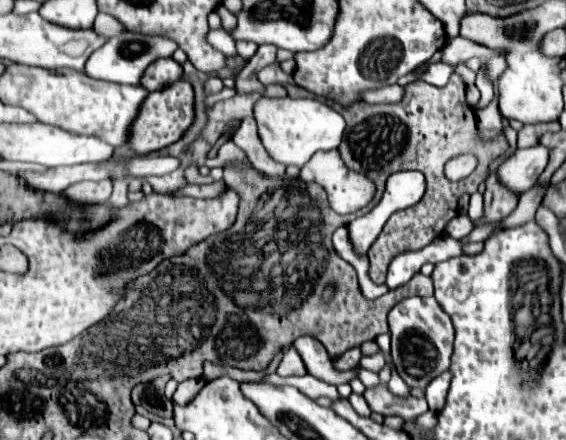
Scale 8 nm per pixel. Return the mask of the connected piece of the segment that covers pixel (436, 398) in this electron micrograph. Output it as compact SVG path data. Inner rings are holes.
M444 372L440 376L436 376L428 386L426 386L426 400L432 412L440 412L444 408L446 402L446 394L448 394L448 386L450 386L450 372Z

